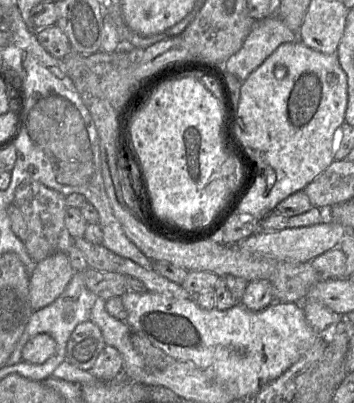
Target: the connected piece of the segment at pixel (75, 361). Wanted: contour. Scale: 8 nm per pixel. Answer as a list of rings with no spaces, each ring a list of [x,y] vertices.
[[[92,321],[78,324],[66,349],[66,360],[83,371],[90,371],[106,346],[101,330]]]

